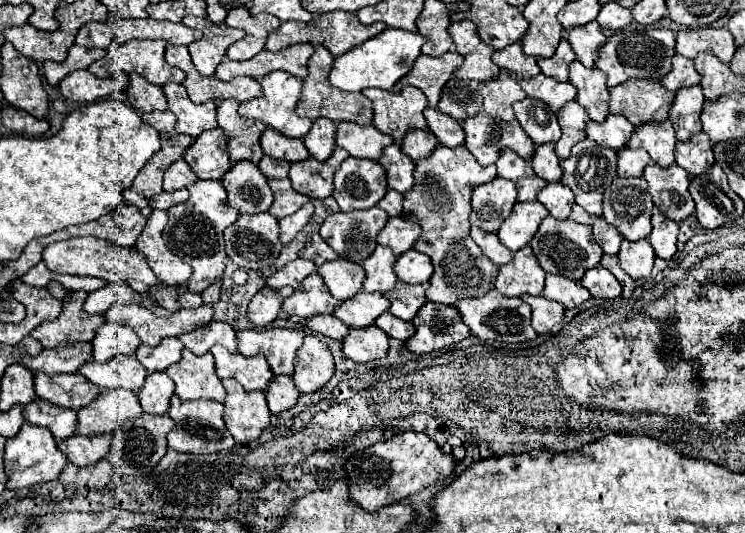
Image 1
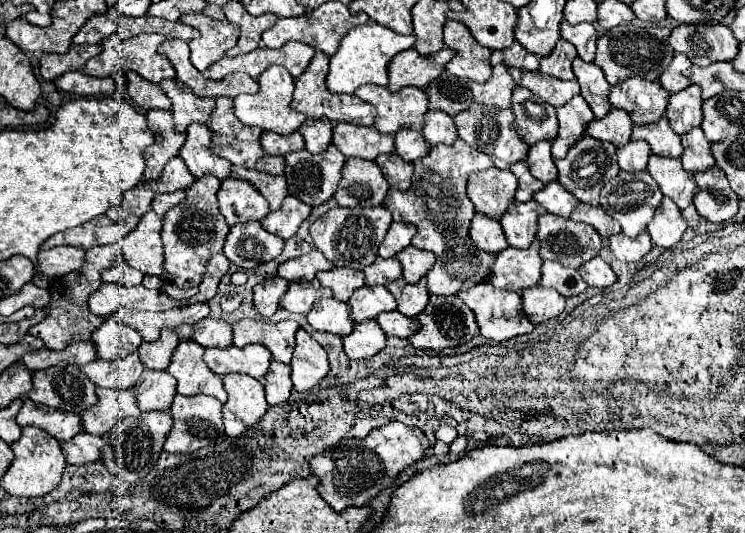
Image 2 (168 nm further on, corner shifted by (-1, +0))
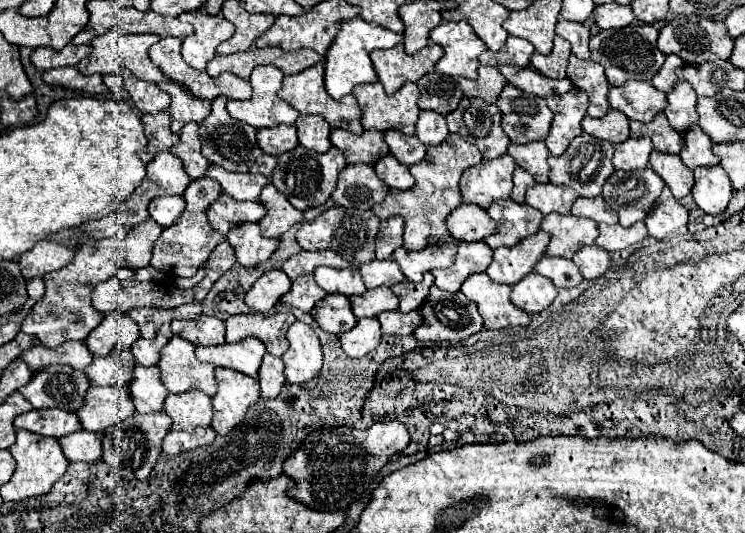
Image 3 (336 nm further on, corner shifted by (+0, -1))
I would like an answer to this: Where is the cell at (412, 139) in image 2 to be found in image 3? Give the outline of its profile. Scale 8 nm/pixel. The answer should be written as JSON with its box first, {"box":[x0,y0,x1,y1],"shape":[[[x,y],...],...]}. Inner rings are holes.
{"box":[385,131,425,165],"shape":[[[385,131],[385,141],[391,149],[391,153],[403,163],[403,165],[415,165],[425,155],[425,145],[419,143],[415,135],[405,135],[401,131]]]}

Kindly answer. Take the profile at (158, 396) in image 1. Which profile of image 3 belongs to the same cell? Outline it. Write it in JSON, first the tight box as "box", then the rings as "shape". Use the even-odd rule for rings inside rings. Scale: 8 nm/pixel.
{"box":[129,365,169,413],"shape":[[[143,365],[135,367],[129,393],[139,413],[163,411],[163,401],[169,395],[169,391],[161,381],[159,367],[143,367]]]}

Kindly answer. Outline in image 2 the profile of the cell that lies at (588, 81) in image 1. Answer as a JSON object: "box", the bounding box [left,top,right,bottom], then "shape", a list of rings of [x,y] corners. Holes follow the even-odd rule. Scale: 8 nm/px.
{"box":[572,58,610,118],"shape":[[[574,58],[572,62],[572,70],[580,82],[582,88],[582,96],[588,102],[588,106],[592,108],[596,118],[604,118],[610,112],[610,102],[608,102],[608,90],[610,84],[606,82],[602,70],[594,64],[594,62],[584,62],[582,58]]]}

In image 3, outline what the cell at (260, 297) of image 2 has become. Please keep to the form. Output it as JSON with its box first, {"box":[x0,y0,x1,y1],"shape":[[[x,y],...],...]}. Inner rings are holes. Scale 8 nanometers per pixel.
{"box":[245,271,291,313],"shape":[[[283,271],[263,273],[245,295],[245,303],[259,313],[269,311],[285,291],[289,291],[291,279]]]}

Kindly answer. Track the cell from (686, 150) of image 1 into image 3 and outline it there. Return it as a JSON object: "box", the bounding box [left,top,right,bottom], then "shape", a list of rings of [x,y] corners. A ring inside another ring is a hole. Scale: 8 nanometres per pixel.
{"box":[681,125,719,167],"shape":[[[693,125],[687,133],[685,133],[685,143],[683,143],[683,151],[681,151],[681,161],[689,167],[709,167],[709,165],[719,165],[717,155],[711,151],[713,141],[701,131],[699,125]]]}

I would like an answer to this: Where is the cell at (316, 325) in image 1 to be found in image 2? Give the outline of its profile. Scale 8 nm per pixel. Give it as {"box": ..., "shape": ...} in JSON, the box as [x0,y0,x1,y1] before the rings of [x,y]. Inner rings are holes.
{"box":[308,298,354,336],"shape":[[[320,298],[314,302],[308,322],[312,328],[320,332],[332,332],[336,336],[346,336],[354,328],[354,322],[350,322],[350,306],[348,302],[340,302],[334,298]]]}

